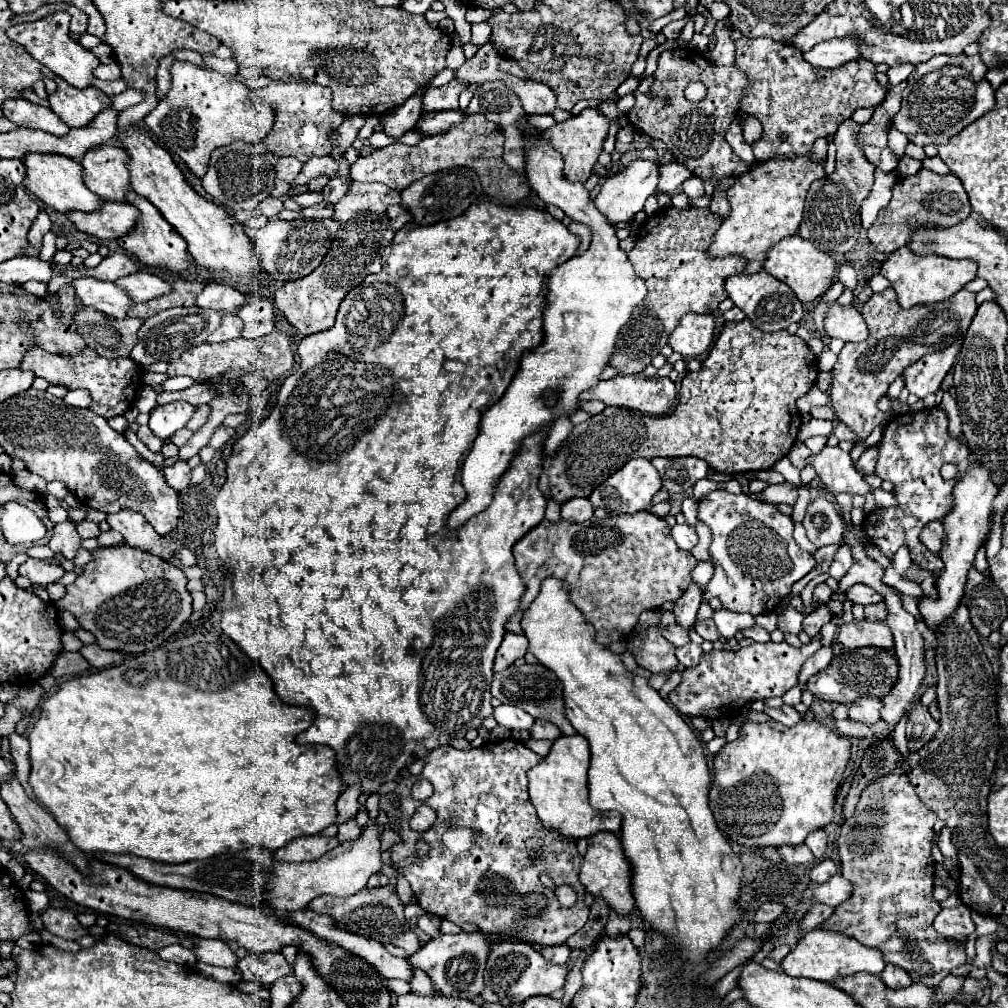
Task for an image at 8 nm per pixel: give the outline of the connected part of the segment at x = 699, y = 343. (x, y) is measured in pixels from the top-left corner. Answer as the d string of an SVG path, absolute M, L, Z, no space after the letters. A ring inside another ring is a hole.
M684 315L676 329L672 331L668 345L684 357L698 357L708 349L714 335L712 315Z

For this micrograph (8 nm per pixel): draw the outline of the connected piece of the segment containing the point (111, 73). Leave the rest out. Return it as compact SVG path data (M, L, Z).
M112 61L112 63L100 65L100 67L94 71L94 75L96 75L98 79L104 79L104 81L118 79L118 77L120 77L120 67L118 67L118 63L116 63L116 61Z

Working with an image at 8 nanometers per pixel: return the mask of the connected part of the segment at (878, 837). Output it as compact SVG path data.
M888 773L884 777L876 777L860 795L856 811L850 819L844 821L838 839L838 855L840 855L840 871L852 883L854 891L846 903L840 903L834 913L820 925L822 929L838 931L858 939L862 945L878 947L884 955L884 961L896 967L902 967L910 973L910 979L922 983L926 987L936 987L950 971L958 965L966 963L966 943L958 943L954 939L942 937L932 921L940 913L940 903L932 897L934 891L934 859L932 859L932 839L936 815L920 803L914 787L910 785L906 775Z

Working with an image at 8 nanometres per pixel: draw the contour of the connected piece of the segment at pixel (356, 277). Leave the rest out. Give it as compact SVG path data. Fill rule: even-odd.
M352 181L348 193L334 205L332 219L340 225L340 229L330 245L330 251L326 253L326 259L322 259L310 275L296 281L286 281L274 293L276 307L302 335L312 335L334 327L338 307L348 291L360 285L366 275L382 271L382 253L394 237L386 209L394 203L400 203L398 191L392 191L386 185Z

